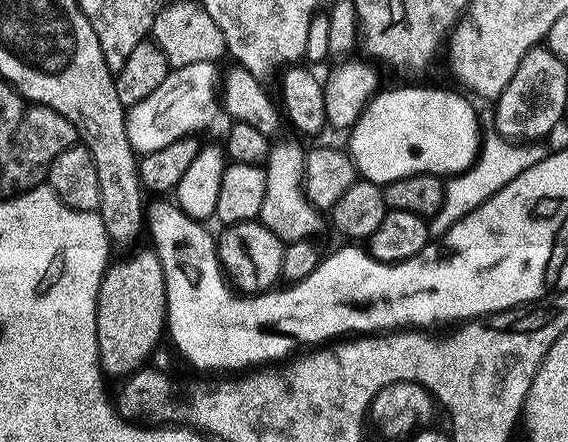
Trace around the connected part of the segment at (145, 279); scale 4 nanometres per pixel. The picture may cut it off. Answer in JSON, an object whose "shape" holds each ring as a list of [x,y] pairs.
{"shape":[[[135,250],[133,253],[135,255],[130,255],[127,259],[122,259],[119,261],[111,262],[110,268],[106,270],[106,276],[104,281],[100,285],[100,297],[98,298],[98,312],[96,313],[96,333],[98,334],[98,360],[102,362],[102,373],[103,376],[109,377],[110,375],[117,381],[125,381],[134,375],[137,371],[143,370],[147,366],[146,363],[154,354],[158,351],[158,346],[161,345],[162,339],[164,343],[164,336],[168,331],[168,324],[166,321],[166,310],[168,309],[168,297],[166,296],[166,264],[164,262],[163,256],[158,255],[154,251],[138,251]]]}

